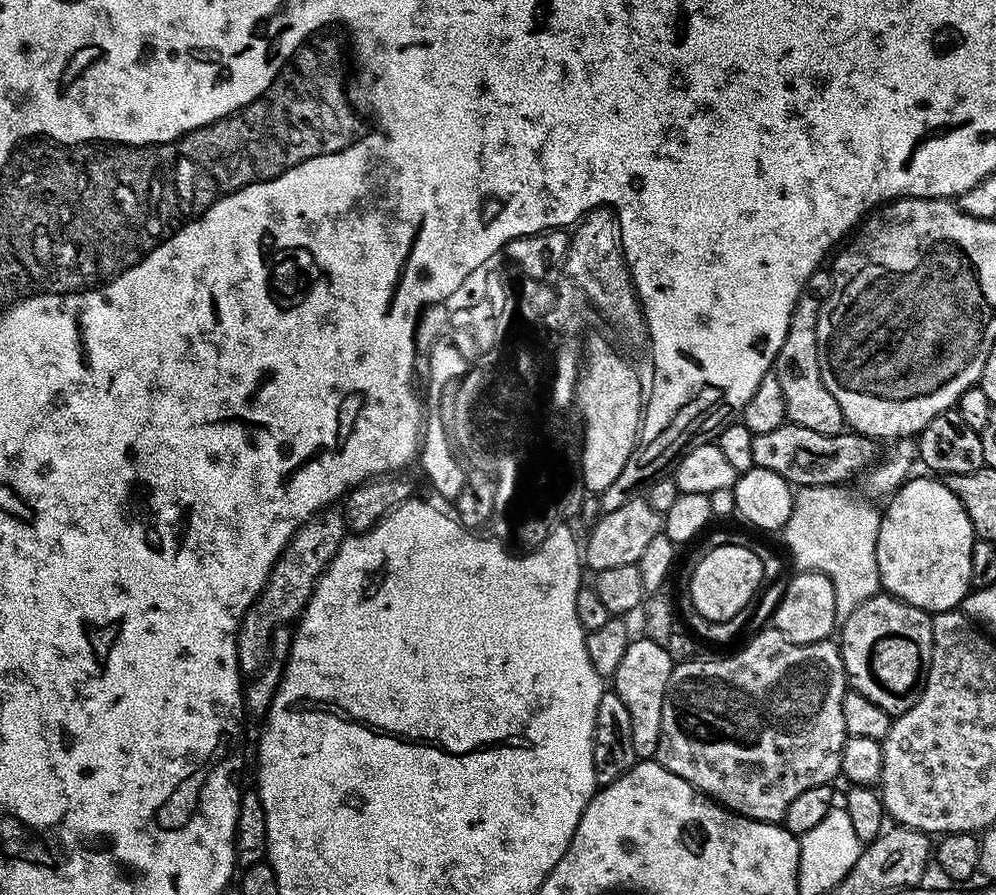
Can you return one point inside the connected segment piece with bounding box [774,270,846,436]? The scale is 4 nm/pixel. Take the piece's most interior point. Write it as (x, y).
(809, 404)

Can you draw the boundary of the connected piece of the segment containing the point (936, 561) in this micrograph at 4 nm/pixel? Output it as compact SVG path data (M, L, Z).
M928 478L932 480L916 480L909 479L908 483L891 497L890 503L887 505L886 511L883 513L880 522L880 541L878 542L878 564L880 566L880 583L883 591L887 595L895 596L896 599L904 601L904 603L920 608L923 612L935 614L937 612L954 612L963 605L964 600L973 591L972 586L972 551L977 542L976 528L972 524L972 520L968 517L968 512L964 508L962 502L948 488L947 483L940 478Z

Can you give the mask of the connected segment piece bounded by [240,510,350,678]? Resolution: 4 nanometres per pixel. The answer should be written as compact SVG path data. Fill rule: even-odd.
M329 510L316 517L301 530L288 544L288 549L280 557L275 572L255 608L240 625L240 670L245 677L256 676L268 664L272 656L272 639L283 624L299 621L312 601L316 585L329 566L336 561L336 555L346 547L350 529L343 511Z

